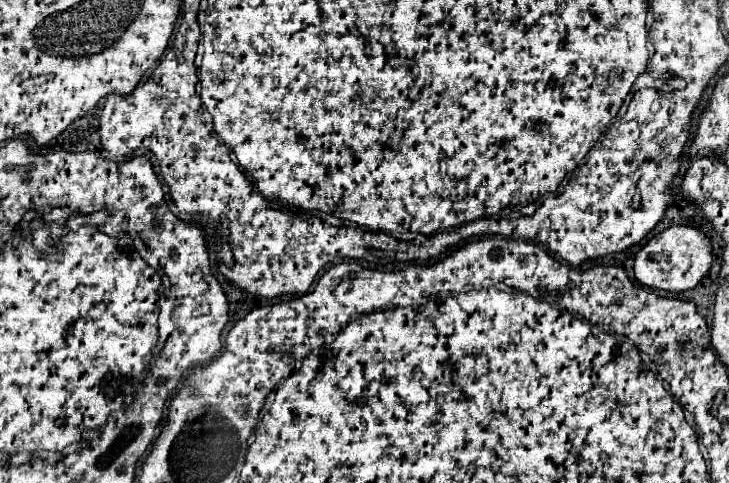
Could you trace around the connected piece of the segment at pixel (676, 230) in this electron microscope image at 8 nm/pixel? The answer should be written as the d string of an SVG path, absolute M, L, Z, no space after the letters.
M670 226L652 236L634 256L634 276L640 284L670 292L694 288L710 270L712 246L710 240L692 226Z

